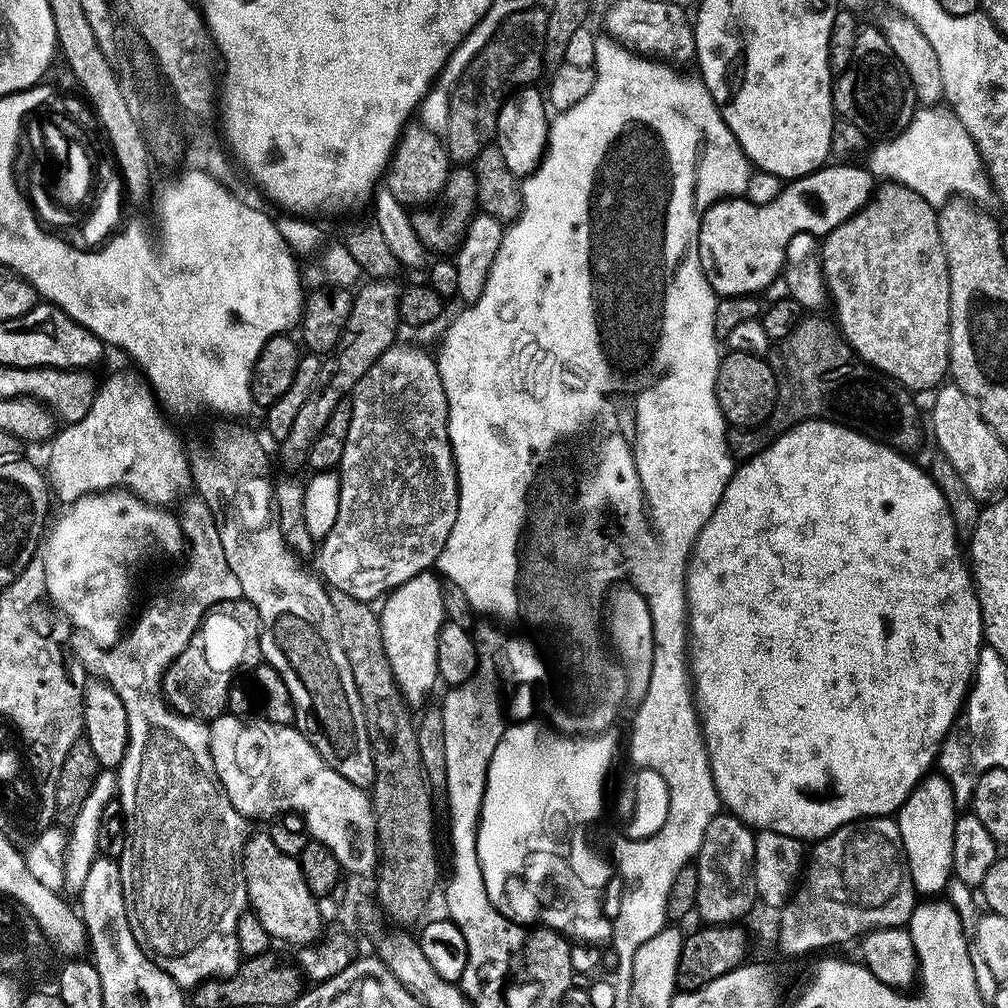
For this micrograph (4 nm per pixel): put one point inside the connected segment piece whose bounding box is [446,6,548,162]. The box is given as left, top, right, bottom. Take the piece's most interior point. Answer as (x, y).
(513, 57)

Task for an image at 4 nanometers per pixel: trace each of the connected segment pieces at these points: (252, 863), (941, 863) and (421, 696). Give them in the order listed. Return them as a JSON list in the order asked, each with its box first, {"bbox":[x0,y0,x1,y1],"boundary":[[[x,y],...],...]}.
[{"bbox":[244,831,324,948],"boundary":[[[255,831],[245,844],[244,877],[247,882],[249,907],[271,939],[282,940],[301,948],[309,947],[321,937],[324,921],[319,912],[318,898],[302,877],[299,859],[284,854],[267,831]]]},{"bbox":[894,774,958,898],"boundary":[[[929,774],[920,781],[919,786],[912,791],[910,798],[895,813],[894,819],[902,834],[904,859],[908,861],[908,873],[912,879],[912,889],[921,897],[936,898],[947,889],[948,881],[953,879],[952,863],[954,862],[954,822],[958,815],[954,794],[951,786],[940,774]]]},{"bbox":[378,570,446,705],"boundary":[[[429,570],[402,582],[383,597],[384,609],[378,615],[382,646],[389,659],[390,670],[401,694],[409,705],[420,704],[438,684],[438,634],[446,622],[443,604],[444,584],[435,571]]]}]

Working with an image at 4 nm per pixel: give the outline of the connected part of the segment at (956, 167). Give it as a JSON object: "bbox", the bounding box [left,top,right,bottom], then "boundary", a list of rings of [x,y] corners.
{"bbox":[866,106,994,206],"boundary":[[[947,106],[917,107],[910,126],[906,126],[902,134],[886,141],[879,141],[872,147],[874,148],[866,161],[872,175],[882,180],[904,184],[905,187],[914,190],[914,194],[922,194],[922,198],[926,198],[926,202],[933,206],[943,206],[953,198],[967,198],[973,202],[993,199],[994,189],[988,178],[988,171],[984,168],[984,159],[980,157],[978,146],[974,138],[970,138],[966,126],[962,126],[960,119]]]}

